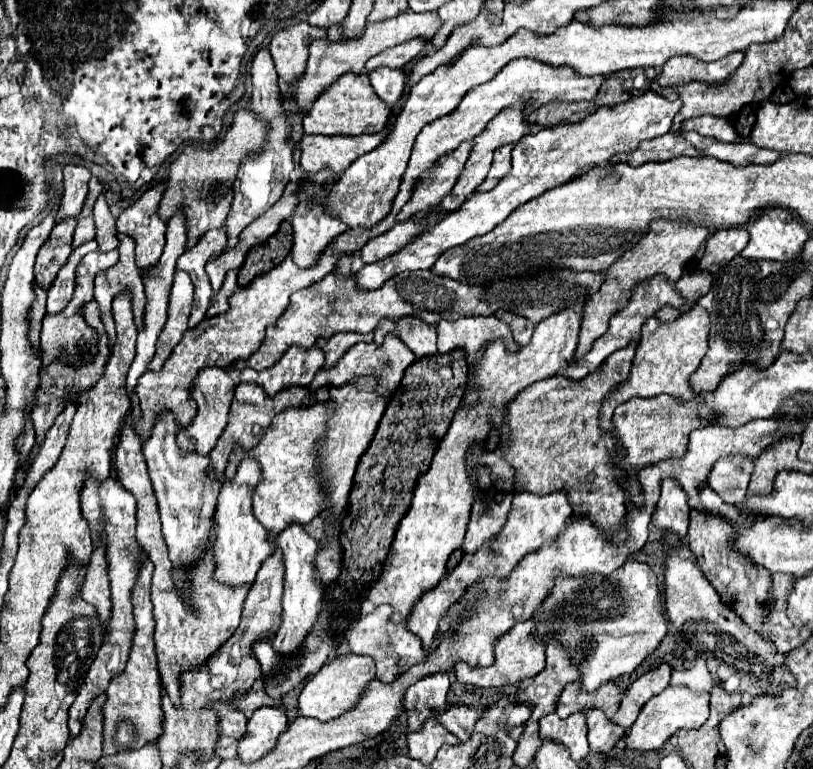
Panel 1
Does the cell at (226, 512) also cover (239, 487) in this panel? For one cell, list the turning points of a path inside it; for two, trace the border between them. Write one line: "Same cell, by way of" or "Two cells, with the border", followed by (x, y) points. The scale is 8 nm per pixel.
Same cell, by way of (236, 500)

